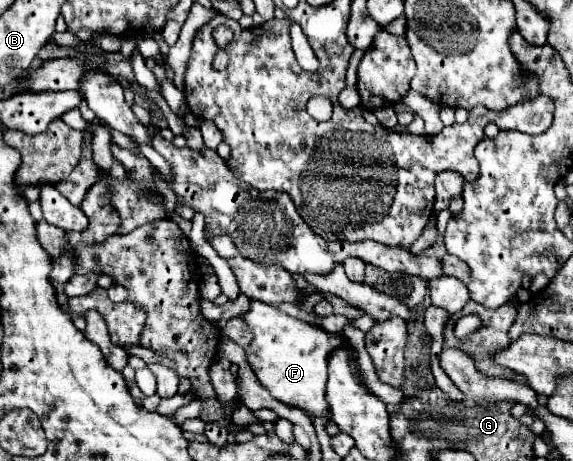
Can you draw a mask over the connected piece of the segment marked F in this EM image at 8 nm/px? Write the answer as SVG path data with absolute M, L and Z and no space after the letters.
M251 300L251 310L245 316L245 322L255 336L247 350L247 362L269 394L309 416L329 420L329 404L325 402L327 360L329 354L343 344L343 334L331 334L319 326L291 318L261 300Z

